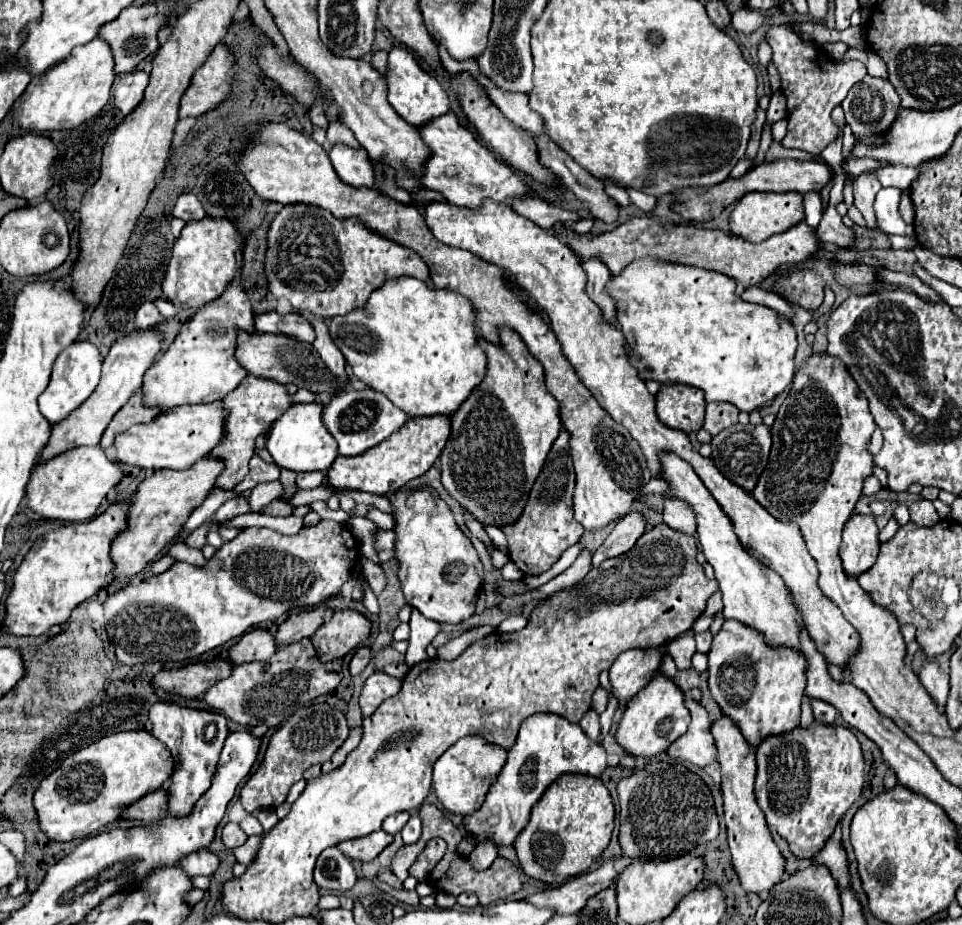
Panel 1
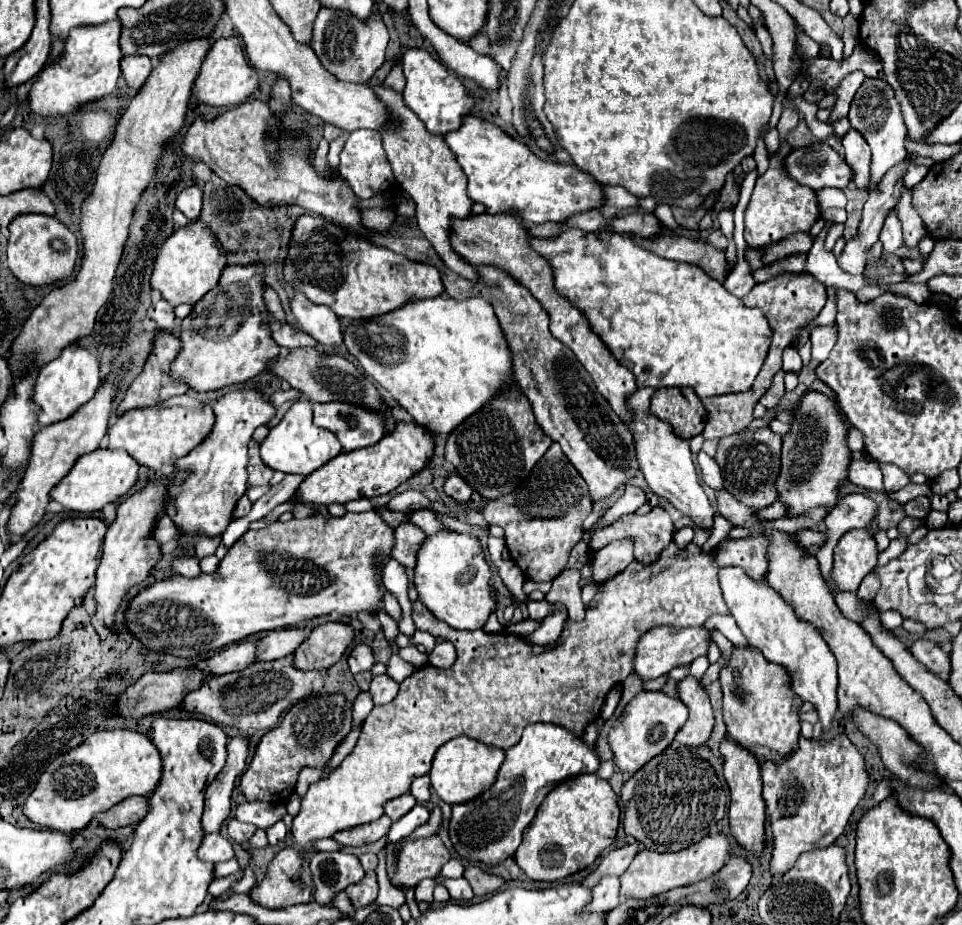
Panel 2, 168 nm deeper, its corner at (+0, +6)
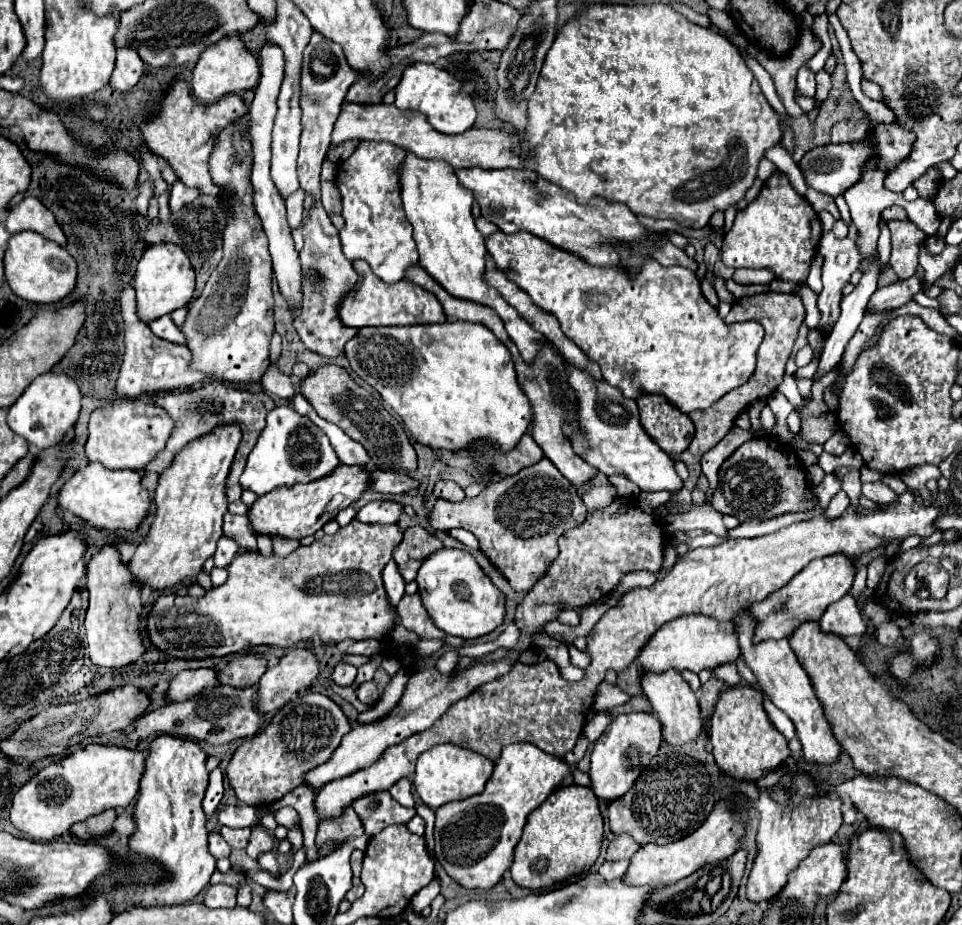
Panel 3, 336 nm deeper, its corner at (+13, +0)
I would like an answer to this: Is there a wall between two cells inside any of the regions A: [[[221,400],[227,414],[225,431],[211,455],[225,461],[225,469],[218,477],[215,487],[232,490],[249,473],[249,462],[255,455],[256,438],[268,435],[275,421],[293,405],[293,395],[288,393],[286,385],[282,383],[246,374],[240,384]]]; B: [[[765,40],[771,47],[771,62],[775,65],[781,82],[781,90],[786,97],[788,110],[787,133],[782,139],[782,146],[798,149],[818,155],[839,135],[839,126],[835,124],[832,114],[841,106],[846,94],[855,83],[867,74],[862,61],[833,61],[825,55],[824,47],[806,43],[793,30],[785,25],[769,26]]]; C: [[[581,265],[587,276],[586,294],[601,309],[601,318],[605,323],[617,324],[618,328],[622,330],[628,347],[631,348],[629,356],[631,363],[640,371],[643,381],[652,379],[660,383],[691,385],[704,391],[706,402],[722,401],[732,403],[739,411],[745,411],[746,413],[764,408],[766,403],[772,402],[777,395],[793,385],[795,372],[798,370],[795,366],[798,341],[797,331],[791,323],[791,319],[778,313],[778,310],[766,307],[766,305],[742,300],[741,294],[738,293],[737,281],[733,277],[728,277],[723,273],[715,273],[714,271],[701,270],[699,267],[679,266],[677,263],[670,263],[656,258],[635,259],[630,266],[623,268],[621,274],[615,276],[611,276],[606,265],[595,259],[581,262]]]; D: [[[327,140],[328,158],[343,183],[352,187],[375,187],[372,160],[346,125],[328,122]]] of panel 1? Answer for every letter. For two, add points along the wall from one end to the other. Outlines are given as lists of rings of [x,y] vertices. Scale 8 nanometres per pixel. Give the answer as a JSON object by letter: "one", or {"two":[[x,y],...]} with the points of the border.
{"A":"one","B":"one","C":{"two":[[611,276],[605,285],[605,289],[615,303],[618,324]]},"D":{"two":[[328,146],[336,142],[343,142],[350,146],[361,148]]}}

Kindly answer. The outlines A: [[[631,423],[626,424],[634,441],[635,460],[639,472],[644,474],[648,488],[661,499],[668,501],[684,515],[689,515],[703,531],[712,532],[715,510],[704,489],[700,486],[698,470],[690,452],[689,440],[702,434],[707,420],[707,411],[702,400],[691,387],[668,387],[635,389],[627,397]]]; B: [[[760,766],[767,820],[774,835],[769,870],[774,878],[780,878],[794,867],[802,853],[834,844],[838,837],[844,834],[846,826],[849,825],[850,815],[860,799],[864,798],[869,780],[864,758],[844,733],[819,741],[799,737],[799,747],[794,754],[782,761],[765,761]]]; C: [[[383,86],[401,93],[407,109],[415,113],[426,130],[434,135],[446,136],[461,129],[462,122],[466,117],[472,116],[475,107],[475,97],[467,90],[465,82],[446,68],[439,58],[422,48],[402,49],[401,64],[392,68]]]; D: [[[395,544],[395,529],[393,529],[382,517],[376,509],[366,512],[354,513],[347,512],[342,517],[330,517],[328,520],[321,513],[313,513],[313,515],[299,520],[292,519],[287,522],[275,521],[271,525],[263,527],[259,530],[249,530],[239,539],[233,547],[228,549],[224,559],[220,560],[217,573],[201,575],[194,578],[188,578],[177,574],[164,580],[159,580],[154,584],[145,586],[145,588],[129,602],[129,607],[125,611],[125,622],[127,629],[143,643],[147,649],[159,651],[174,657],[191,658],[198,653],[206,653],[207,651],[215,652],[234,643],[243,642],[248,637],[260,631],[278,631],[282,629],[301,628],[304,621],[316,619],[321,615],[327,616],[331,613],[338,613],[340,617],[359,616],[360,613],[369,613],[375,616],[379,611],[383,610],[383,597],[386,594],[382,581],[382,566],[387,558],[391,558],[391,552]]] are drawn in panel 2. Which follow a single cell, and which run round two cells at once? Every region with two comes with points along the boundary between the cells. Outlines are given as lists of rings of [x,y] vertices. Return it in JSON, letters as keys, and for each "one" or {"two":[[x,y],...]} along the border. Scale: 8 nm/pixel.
{"A":{"two":[[655,390],[650,397],[648,409],[665,421],[678,436],[688,440]]},"B":"one","C":{"two":[[401,64],[405,78],[402,93]]},"D":"one"}

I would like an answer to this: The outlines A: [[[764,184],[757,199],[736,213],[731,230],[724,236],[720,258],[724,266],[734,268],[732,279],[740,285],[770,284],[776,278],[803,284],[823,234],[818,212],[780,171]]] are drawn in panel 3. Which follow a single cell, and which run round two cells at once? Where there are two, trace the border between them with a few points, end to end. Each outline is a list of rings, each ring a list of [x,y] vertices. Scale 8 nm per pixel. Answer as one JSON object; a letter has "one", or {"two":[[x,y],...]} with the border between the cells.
{"A":{"two":[[734,269],[737,267],[765,267],[771,270],[776,277]]}}

